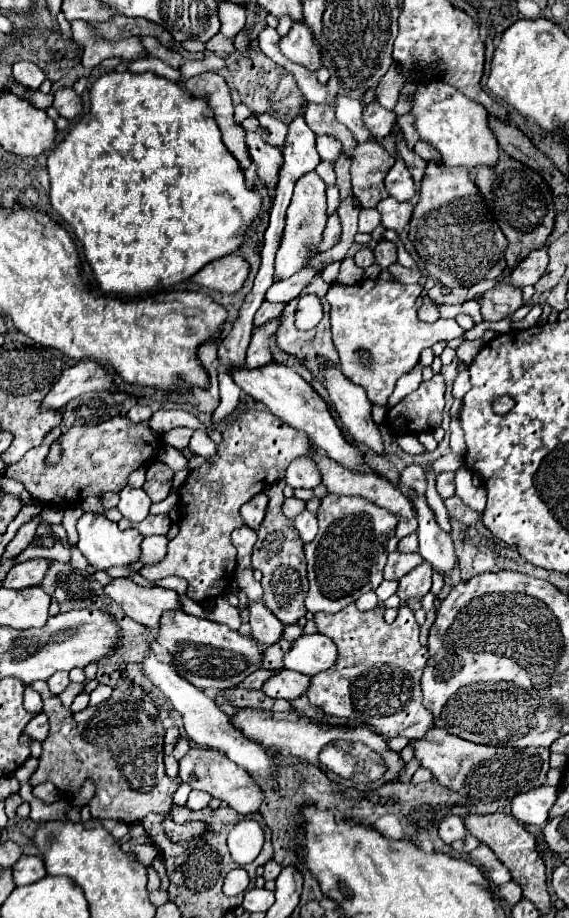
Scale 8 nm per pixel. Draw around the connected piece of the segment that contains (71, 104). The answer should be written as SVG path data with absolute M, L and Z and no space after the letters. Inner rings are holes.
M58 88L54 92L54 104L52 104L58 114L66 120L74 120L82 112L82 102L80 96L72 88Z

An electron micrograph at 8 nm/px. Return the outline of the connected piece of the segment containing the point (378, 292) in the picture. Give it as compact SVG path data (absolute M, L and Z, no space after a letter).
M360 280L354 286L342 286L338 282L332 284L328 290L326 300L330 302L330 322L332 322L332 338L334 346L340 354L340 368L342 374L348 376L354 384L362 386L368 392L368 398L378 404L386 406L390 394L394 392L396 380L408 374L420 358L420 352L440 340L452 340L462 336L462 328L454 320L438 320L438 324L424 324L418 320L416 314L416 298L424 290L422 284L400 284L400 282L384 282L384 280Z

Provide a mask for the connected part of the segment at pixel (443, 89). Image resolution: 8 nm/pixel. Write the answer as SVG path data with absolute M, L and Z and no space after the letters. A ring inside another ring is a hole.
M430 80L418 86L412 98L412 110L416 116L416 130L422 140L430 142L442 156L444 166L496 166L500 148L494 132L488 126L488 114L480 102L470 100L446 82Z

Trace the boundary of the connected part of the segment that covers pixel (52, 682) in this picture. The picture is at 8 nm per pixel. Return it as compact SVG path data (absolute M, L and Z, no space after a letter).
M56 672L50 680L48 680L48 686L54 694L60 694L66 690L66 686L70 684L70 678L68 678L68 672Z

